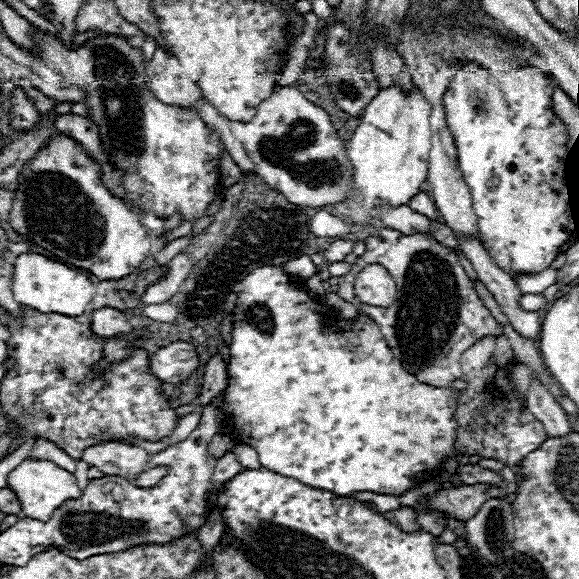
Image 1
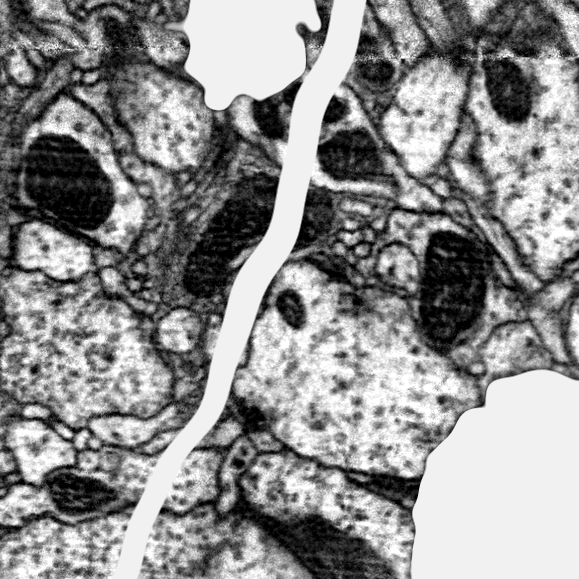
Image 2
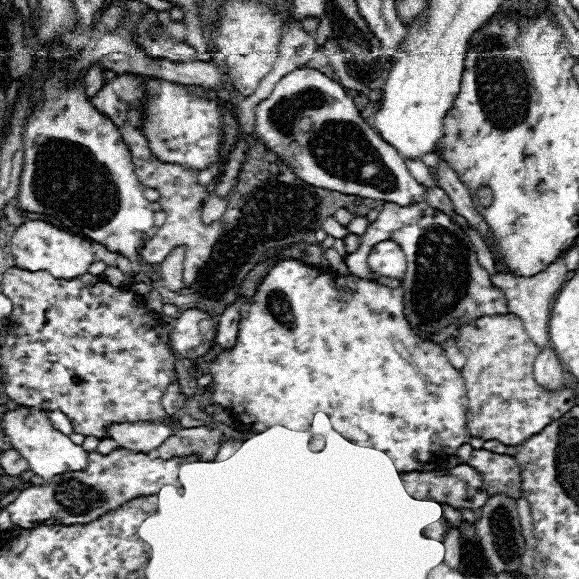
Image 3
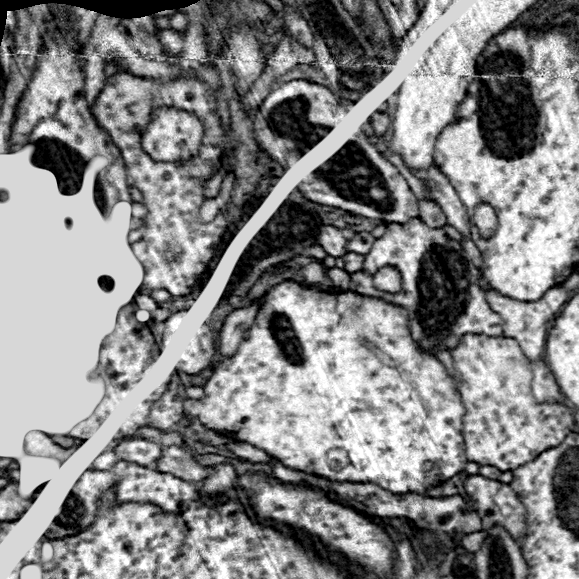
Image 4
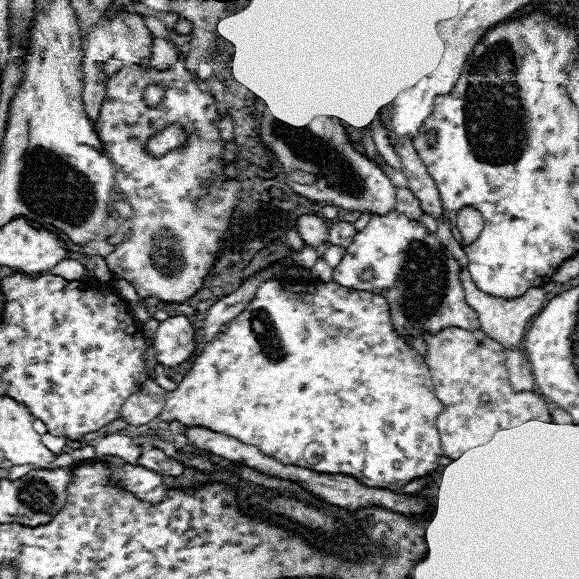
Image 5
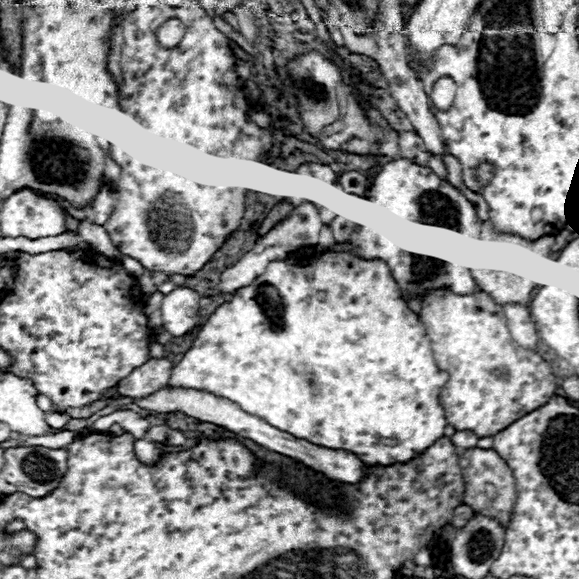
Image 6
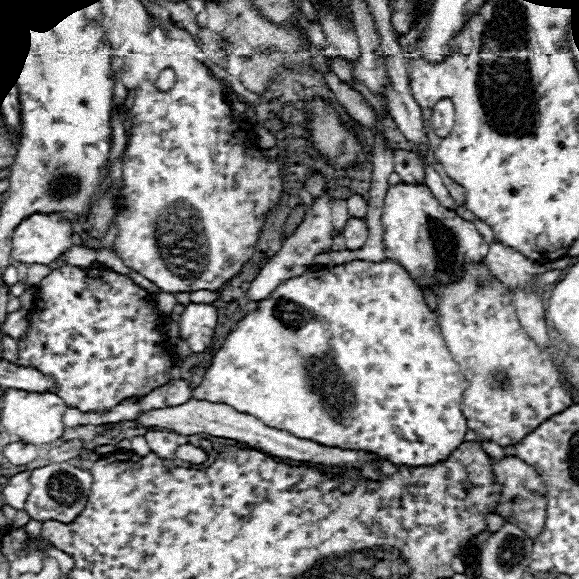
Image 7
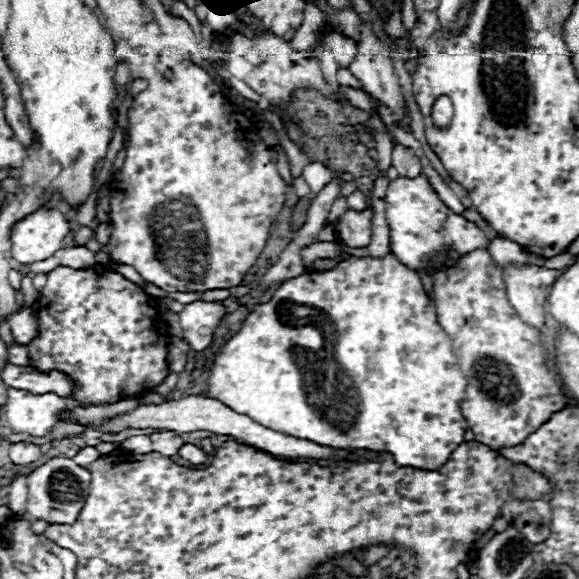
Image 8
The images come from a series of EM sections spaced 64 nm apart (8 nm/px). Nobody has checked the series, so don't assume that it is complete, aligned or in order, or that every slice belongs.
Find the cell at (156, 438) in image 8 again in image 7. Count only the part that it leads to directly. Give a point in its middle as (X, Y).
(166, 444)

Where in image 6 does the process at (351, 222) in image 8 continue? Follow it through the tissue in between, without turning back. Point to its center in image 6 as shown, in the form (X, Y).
(344, 226)

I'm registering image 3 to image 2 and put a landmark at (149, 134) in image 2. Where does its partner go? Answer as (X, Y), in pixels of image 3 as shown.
(163, 140)

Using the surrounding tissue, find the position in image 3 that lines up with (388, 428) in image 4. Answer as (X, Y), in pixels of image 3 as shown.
(390, 405)

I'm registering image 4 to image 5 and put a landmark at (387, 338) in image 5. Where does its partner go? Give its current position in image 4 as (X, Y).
(409, 341)

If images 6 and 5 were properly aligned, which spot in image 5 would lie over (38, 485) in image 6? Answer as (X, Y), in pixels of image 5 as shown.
(34, 513)

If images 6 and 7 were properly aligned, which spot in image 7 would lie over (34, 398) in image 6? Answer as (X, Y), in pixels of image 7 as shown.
(58, 418)

